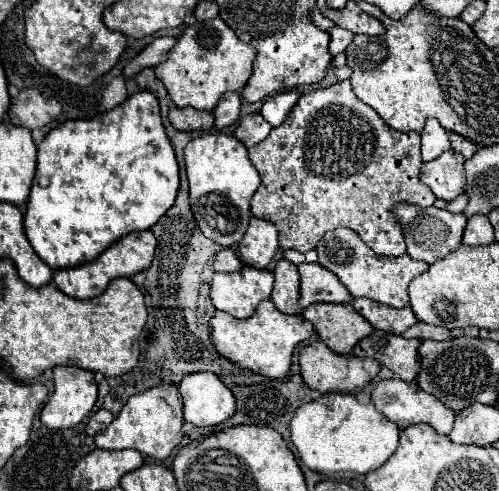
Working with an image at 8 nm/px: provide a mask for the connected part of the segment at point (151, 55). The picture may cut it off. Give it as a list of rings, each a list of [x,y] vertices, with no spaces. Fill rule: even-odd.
[[[156,37],[152,43],[144,47],[142,53],[138,53],[126,67],[124,67],[124,77],[132,77],[144,67],[156,67],[168,57],[168,51],[176,45],[174,37]]]

